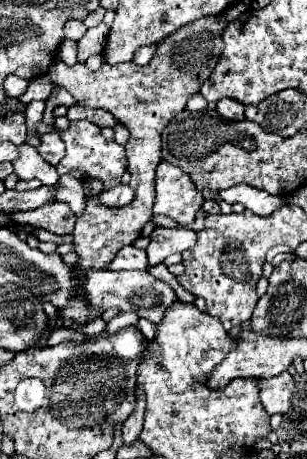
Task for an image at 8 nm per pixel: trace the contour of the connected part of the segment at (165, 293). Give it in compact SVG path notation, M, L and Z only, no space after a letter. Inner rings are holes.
M89 271L81 289L87 295L89 309L105 311L109 307L121 307L121 311L135 311L139 317L145 317L155 325L161 323L165 309L169 309L173 301L179 301L173 287L161 279L155 279L149 271Z

